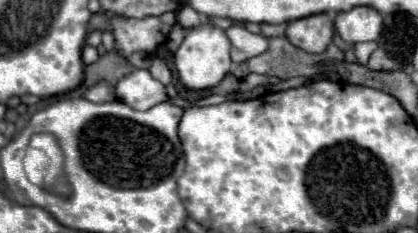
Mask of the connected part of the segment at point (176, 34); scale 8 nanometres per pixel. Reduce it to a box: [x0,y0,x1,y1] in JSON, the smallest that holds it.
[166,24,184,52]

